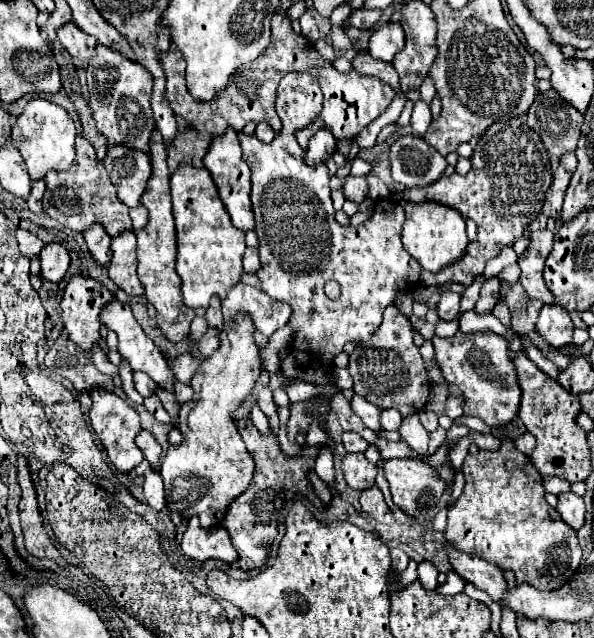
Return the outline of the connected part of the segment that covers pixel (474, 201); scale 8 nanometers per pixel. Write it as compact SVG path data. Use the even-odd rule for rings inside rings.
M508 122L492 124L478 140L474 154L472 154L472 170L466 176L450 174L442 176L432 186L424 188L410 188L404 192L396 192L398 200L436 200L440 204L452 206L468 216L478 226L478 236L474 242L468 244L464 258L456 262L456 266L448 266L448 270L440 270L440 274L430 274L424 284L440 286L446 282L462 282L470 286L476 276L484 272L484 264L498 256L502 246L514 244L514 240L528 228L528 224L540 214L546 192L552 182L550 160L548 152L540 140L540 136L524 124L520 130L508 130ZM486 140L486 142L484 142Z

